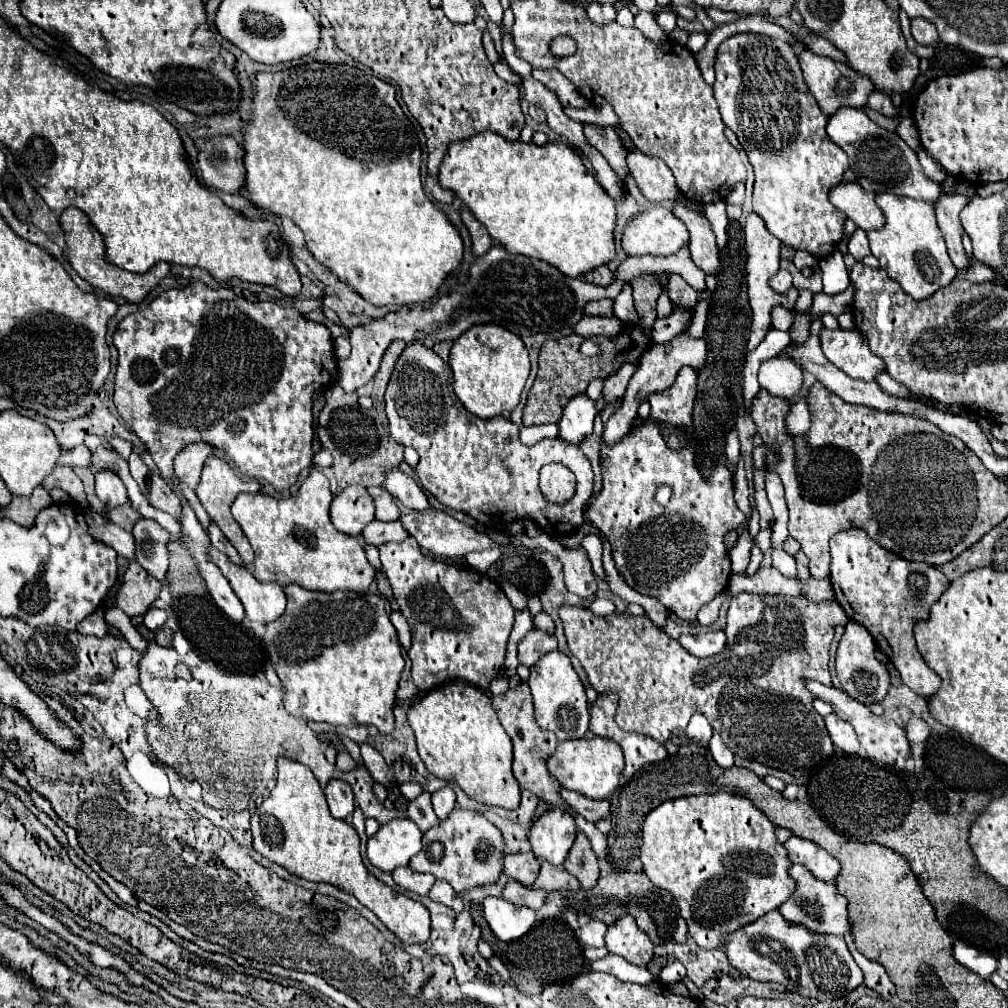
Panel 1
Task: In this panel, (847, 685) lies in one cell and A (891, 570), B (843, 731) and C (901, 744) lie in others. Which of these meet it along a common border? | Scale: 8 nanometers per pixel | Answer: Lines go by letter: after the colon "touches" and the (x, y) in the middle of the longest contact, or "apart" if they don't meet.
A: touches (866, 628)
B: apart
C: touches (853, 698)

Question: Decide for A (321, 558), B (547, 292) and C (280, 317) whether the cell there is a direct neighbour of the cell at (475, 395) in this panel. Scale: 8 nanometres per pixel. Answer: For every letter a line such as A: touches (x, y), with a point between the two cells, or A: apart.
A: apart
B: touches (490, 322)
C: apart

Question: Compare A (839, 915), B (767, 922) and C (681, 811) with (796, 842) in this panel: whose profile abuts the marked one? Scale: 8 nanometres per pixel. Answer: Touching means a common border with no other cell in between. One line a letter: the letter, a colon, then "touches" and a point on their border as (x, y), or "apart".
A: touches (811, 874)
B: apart
C: touches (786, 854)

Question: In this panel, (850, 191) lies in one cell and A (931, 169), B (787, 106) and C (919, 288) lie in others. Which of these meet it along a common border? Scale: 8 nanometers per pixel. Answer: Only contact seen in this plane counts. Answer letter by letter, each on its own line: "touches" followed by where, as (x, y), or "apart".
A: apart
B: touches (834, 204)
C: touches (883, 215)

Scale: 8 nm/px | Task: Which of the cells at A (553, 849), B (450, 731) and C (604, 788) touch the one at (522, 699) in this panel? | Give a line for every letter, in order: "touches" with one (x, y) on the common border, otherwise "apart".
A: touches (560, 807)
B: touches (511, 743)
C: touches (546, 761)

